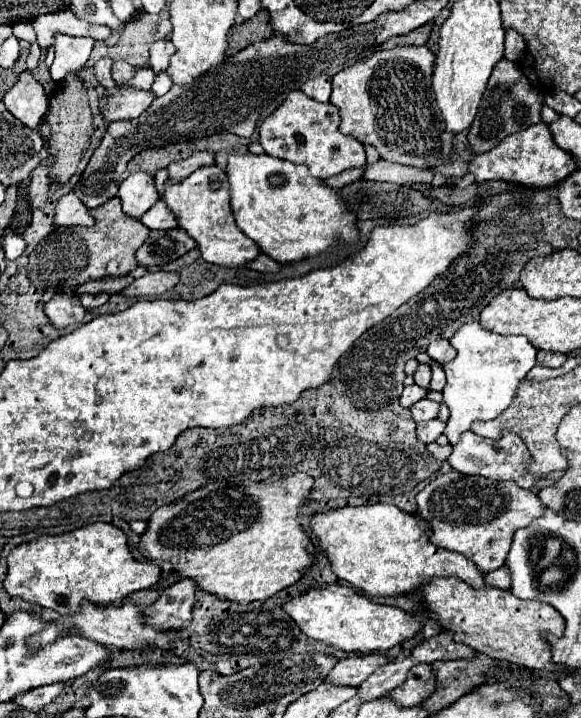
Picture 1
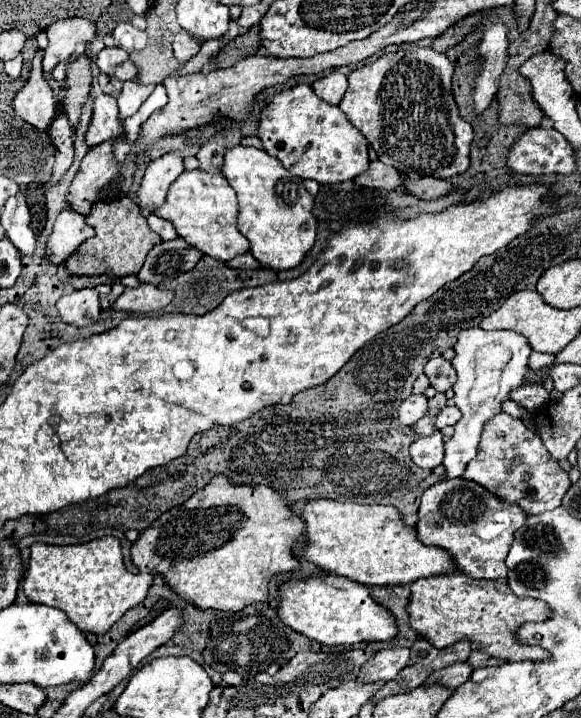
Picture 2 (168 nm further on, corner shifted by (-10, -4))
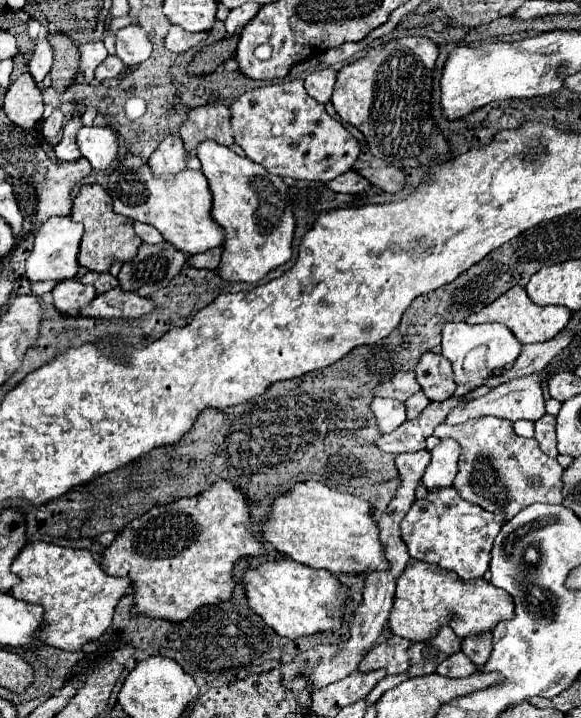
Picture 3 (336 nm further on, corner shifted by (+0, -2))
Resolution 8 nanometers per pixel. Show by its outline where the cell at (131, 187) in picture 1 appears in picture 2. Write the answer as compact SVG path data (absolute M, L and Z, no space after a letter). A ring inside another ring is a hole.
M167 153L153 161L141 181L137 191L139 207L145 213L155 213L167 199L169 185L183 173L183 159L177 153Z

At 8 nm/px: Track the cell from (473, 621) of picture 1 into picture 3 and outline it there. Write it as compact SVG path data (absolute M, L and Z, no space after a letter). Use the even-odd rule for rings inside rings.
M413 561L397 577L397 591L387 625L393 635L409 641L427 641L437 635L439 627L449 625L463 639L493 629L499 621L515 615L513 599L507 591L493 587L485 579L463 581L455 573L449 573L437 565L425 561Z

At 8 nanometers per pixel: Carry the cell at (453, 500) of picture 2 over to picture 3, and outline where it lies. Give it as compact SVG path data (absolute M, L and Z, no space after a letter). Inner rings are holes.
M455 487L429 491L425 499L417 499L401 521L401 539L411 559L435 563L441 569L455 571L461 579L483 577L489 569L491 547L505 519L501 513L489 513L459 497Z

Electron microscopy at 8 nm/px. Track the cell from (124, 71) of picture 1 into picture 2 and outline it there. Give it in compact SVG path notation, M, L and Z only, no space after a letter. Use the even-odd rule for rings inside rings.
M125 61L123 65L117 67L115 77L117 77L119 81L133 81L133 79L137 79L137 67L133 65L133 61Z

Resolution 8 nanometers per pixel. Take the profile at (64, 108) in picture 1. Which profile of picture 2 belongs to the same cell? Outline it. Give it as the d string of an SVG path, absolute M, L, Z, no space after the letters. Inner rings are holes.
M77 57L75 61L69 63L67 67L67 95L63 99L63 111L73 127L73 131L79 125L79 117L81 117L81 109L85 105L85 101L89 99L89 91L91 91L91 61L87 61L87 57Z

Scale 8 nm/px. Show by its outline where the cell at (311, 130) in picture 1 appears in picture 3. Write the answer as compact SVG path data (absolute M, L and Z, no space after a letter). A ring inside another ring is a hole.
M303 79L249 89L235 99L229 111L235 143L271 175L327 183L353 169L361 151L357 139L307 95Z

